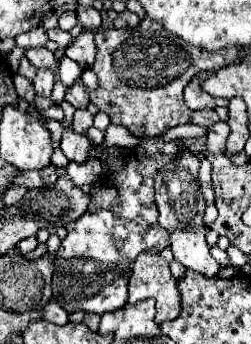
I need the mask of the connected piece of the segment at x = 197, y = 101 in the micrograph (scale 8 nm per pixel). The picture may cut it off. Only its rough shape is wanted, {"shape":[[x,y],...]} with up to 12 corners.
{"shape":[[202,76],[184,88],[190,110],[226,106],[228,100],[208,96],[200,88]]}

